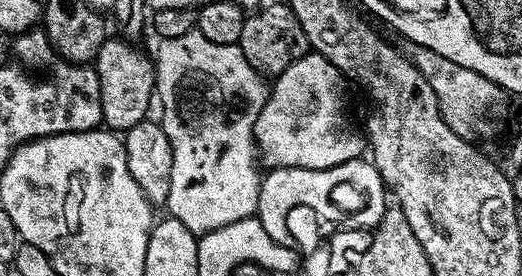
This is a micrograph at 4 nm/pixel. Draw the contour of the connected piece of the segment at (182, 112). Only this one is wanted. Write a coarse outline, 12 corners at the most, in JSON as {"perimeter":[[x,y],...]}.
{"perimeter":[[198,29],[154,52],[166,210],[197,237],[259,209],[269,87]]}

